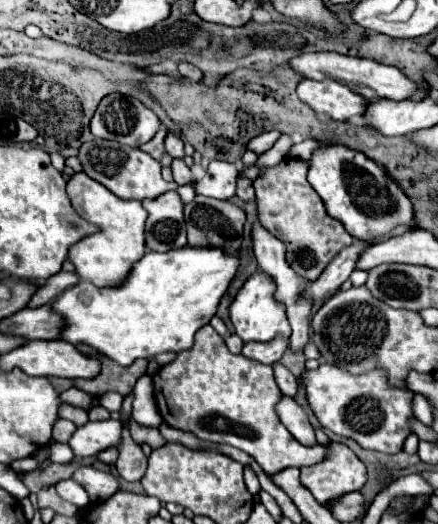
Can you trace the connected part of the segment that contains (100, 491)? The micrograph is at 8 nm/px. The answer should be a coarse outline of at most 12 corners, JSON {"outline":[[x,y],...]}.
{"outline":[[79,466],[71,478],[87,490],[91,502],[119,490],[109,472]]}

